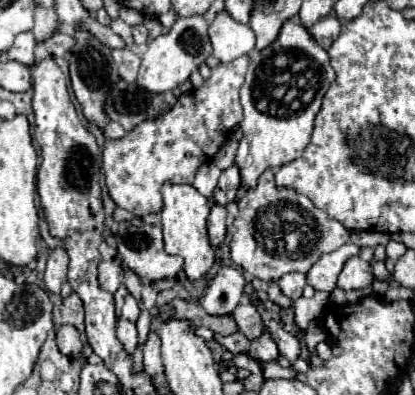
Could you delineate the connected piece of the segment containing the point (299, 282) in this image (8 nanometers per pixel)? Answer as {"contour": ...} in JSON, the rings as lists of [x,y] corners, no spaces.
{"contour":[[[287,273],[277,283],[279,283],[285,297],[297,299],[297,297],[301,297],[303,287],[305,287],[305,275],[303,273]]]}

